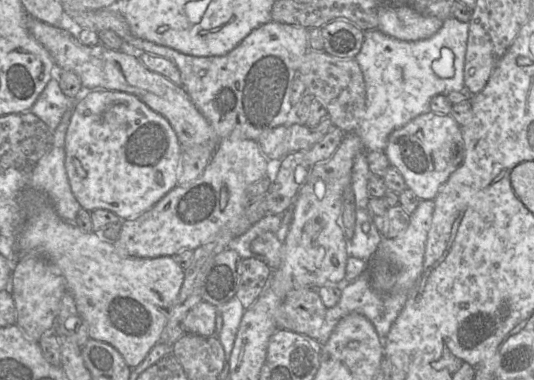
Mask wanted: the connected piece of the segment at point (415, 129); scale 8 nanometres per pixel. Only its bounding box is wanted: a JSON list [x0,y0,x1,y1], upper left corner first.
[384,111,465,200]

